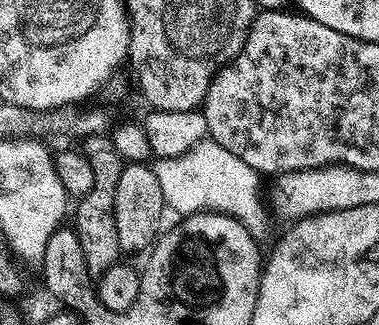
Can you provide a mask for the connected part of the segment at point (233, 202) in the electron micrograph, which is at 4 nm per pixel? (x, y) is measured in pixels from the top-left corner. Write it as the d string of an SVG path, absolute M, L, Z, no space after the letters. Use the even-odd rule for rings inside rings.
M211 139L199 140L174 159L157 158L153 169L159 178L166 206L171 212L176 211L182 217L200 212L232 216L252 233L255 240L264 240L270 229L270 221L260 193L261 176L218 142Z

